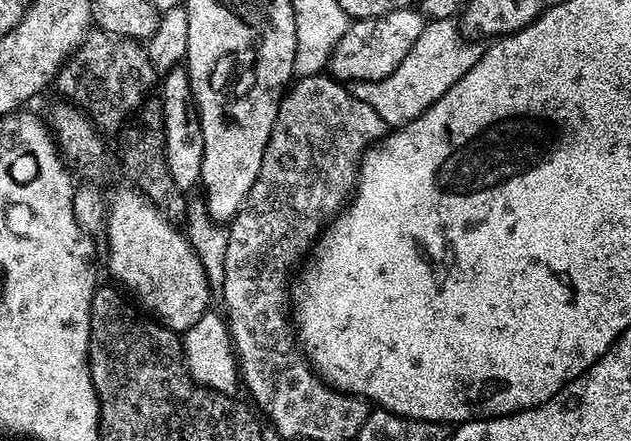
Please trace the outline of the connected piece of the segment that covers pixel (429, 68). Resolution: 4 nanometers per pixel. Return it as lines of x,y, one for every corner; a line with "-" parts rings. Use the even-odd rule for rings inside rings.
455,19
430,20
424,26
421,37
415,41
413,49
409,49
405,61
401,61
393,74
388,79
368,84
362,81
352,82
349,90
353,97
371,105
384,119
388,128
398,129
404,123
410,123
418,117
415,111
419,114
425,113
425,109
437,102
435,95
442,97
439,91
443,94
449,93
449,89
453,89
453,85
457,85
457,81
461,81
461,77
465,77
465,73
469,73
469,69
473,69
477,61
481,61
484,44
477,41
475,46
471,47
475,39
467,35
459,39
461,35
455,35
458,28
460,24

